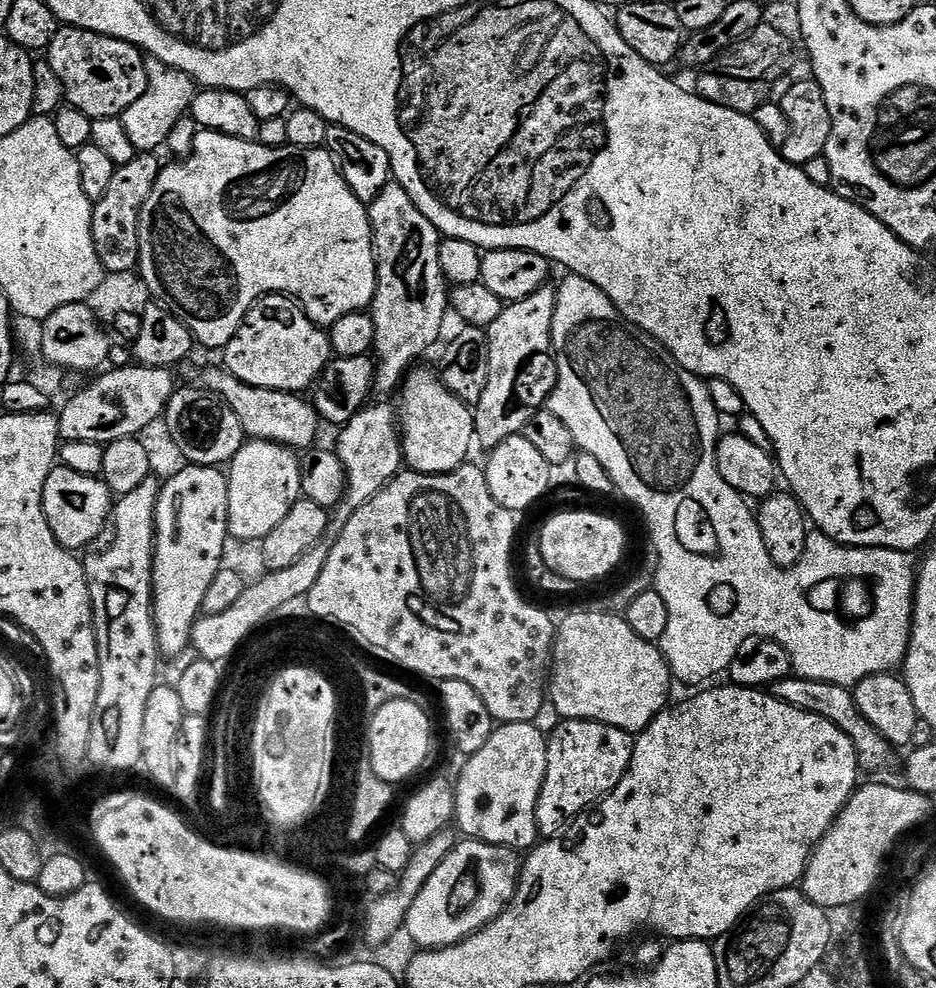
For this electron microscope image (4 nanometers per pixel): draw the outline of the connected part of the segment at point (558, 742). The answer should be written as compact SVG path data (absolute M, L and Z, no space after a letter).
M564 720L548 736L548 753L546 754L546 778L536 807L536 827L541 837L559 836L568 825L593 806L610 795L614 786L622 782L632 757L633 737L620 728L609 724L599 724L593 720Z

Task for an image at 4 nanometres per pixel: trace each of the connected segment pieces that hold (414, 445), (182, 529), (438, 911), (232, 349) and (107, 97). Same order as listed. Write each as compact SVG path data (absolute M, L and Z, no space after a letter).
M420 367L409 371L399 393L404 403L404 409L401 407L398 412L400 448L404 452L404 464L411 471L437 476L458 470L469 459L468 451L474 448L476 439L476 417L469 405L446 390L433 369L431 372Z
M200 464L184 466L181 472L176 472L167 481L163 481L156 507L156 547L152 549L152 621L156 627L156 647L160 649L161 657L173 658L182 656L189 651L192 642L192 627L200 619L204 611L206 590L210 590L210 582L219 574L224 562L224 547L230 539L228 535L228 478L219 467L203 468Z
M471 838L461 839L456 848L446 854L446 862L442 862L442 866L438 866L438 870L430 874L430 882L422 886L422 891L419 892L418 898L414 898L414 906L410 906L408 916L404 920L406 933L408 932L409 938L417 944L415 947L420 950L449 948L452 944L473 936L475 932L480 932L490 921L502 915L516 893L521 863L521 857L513 849Z
M273 294L260 297L244 315L240 329L223 349L222 364L230 375L252 387L300 394L311 389L332 355L328 332L313 324L292 297Z
M61 27L46 49L46 59L50 62L50 66L54 66L54 74L58 74L58 78L62 78L65 101L71 107L82 110L82 114L86 114L92 121L111 116L123 117L125 110L134 106L134 102L138 102L138 98L142 98L148 85L144 69L145 53L130 42L119 40L113 36L103 36L85 28Z

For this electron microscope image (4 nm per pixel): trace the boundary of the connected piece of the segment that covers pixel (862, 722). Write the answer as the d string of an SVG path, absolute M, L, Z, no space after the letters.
M789 678L772 685L770 694L790 706L801 708L804 712L813 712L826 718L826 722L834 722L834 726L838 726L838 730L842 730L842 734L850 738L856 755L856 766L861 773L880 772L887 766L888 759L894 752L893 745L886 738L882 738L882 734L878 734L878 730L874 730L870 722L866 722L866 718L856 708L855 695L849 689L830 682Z

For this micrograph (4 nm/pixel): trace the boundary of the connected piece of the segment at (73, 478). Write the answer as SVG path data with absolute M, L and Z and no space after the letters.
M53 467L50 478L46 478L44 491L44 513L54 538L63 548L81 550L92 544L100 535L105 535L110 524L114 497L100 476L74 474L74 470Z

